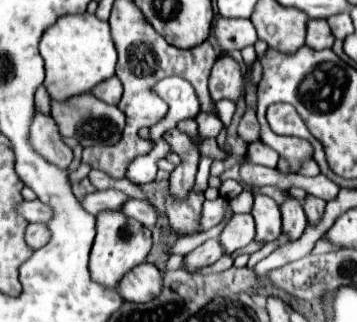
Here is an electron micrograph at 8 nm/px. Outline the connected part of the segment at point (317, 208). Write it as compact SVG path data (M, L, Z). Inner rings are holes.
M308 194L306 200L304 200L304 212L306 212L306 216L308 216L308 222L320 220L320 216L322 216L322 212L324 212L324 206L326 206L324 200L314 198L312 194Z

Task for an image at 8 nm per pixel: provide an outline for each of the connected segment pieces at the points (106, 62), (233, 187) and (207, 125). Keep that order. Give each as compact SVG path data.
M88 12L60 16L46 28L40 40L40 54L46 64L44 86L52 100L70 100L72 96L90 92L102 80L112 78L116 68L116 48L110 38L110 26Z
M224 180L222 186L220 186L220 194L224 198L234 198L234 196L240 194L240 190L242 190L242 186L236 180Z
M200 112L200 128L198 128L200 138L216 138L220 130L222 130L222 122L218 116Z

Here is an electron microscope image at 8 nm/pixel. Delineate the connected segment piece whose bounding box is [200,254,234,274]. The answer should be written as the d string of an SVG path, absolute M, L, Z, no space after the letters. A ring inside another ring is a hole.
M224 254L216 264L208 266L208 268L200 268L200 274L214 274L214 272L222 272L228 270L233 265L233 259L228 254Z

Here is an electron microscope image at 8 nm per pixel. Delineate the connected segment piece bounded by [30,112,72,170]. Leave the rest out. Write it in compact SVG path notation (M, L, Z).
M36 112L36 118L32 122L32 146L38 154L42 154L50 164L68 170L72 162L72 150L60 140L58 126L52 118L42 116Z

